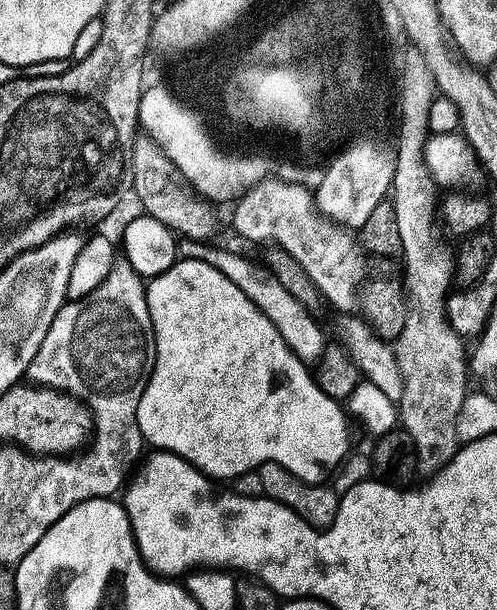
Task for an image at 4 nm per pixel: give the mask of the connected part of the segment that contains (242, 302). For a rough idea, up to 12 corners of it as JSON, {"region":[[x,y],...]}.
{"region":[[211,264],[148,283],[154,451],[324,483],[346,407]]}

